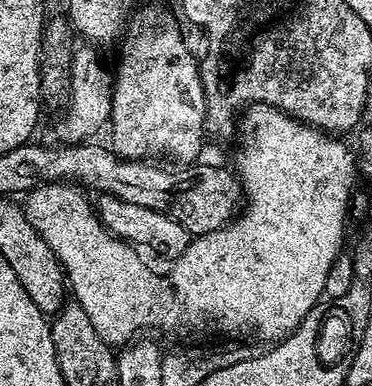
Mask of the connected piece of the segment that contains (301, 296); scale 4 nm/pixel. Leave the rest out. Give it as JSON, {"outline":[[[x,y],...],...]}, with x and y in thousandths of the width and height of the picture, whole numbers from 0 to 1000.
{"outline":[[[685,269],[664,277],[645,306],[645,347],[648,337],[651,370],[640,378],[634,448],[651,477],[656,541],[613,583],[597,585],[581,601],[530,609],[511,624],[503,648],[465,671],[462,689],[468,692],[449,705],[446,720],[433,720],[419,702],[401,699],[382,681],[379,663],[368,658],[371,648],[349,627],[328,624],[315,609],[298,606],[288,596],[282,580],[263,562],[247,513],[242,523],[237,508],[242,503],[218,479],[196,472],[129,472],[118,482],[99,482],[94,492],[78,495],[67,505],[70,560],[86,580],[86,591],[97,591],[97,601],[108,601],[118,632],[129,632],[129,642],[140,642],[140,653],[156,668],[156,681],[167,687],[185,749],[194,754],[196,780],[215,785],[226,808],[237,808],[237,829],[247,829],[247,850],[258,850],[258,860],[269,860],[269,870],[298,902],[325,902],[363,883],[384,860],[403,860],[403,852],[589,855],[602,865],[597,870],[618,881],[680,881],[685,889],[739,891],[777,873],[817,829],[817,819],[825,819],[828,803],[858,790],[860,775],[874,764],[874,728],[882,720],[884,697],[892,694],[901,674],[925,648],[919,614],[930,606],[930,552],[941,544],[941,500],[952,492],[949,404],[930,391],[927,373],[909,360],[917,355],[874,337],[858,337],[855,329],[833,326],[823,316],[804,316],[801,308],[782,306],[761,285],[747,285],[737,275]]]}

